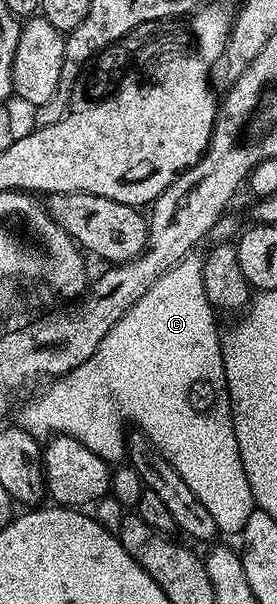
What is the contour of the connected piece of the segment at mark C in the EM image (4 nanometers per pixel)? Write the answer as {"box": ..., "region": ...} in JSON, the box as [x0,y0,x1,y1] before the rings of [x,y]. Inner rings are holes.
{"box":[19,268,255,537],"region":[[[177,268],[167,270],[167,274],[163,274],[163,278],[159,278],[159,282],[155,282],[155,286],[151,286],[151,290],[147,290],[147,294],[143,294],[143,298],[139,298],[139,302],[135,302],[135,306],[131,306],[131,310],[127,310],[127,314],[123,314],[123,318],[119,318],[119,322],[115,322],[115,326],[111,326],[111,330],[105,335],[103,342],[99,342],[95,354],[91,354],[91,358],[87,362],[83,362],[83,366],[75,366],[73,372],[68,372],[66,376],[56,377],[52,382],[46,383],[36,394],[30,395],[26,399],[30,400],[25,405],[23,405],[24,403],[20,405],[22,408],[19,424],[20,427],[26,428],[32,436],[38,438],[52,438],[58,434],[74,436],[84,446],[87,446],[88,450],[101,456],[105,461],[115,462],[120,456],[122,459],[126,455],[127,427],[125,428],[125,420],[134,420],[137,423],[134,425],[140,431],[145,432],[147,438],[151,438],[151,442],[161,451],[163,458],[167,458],[167,462],[171,462],[171,466],[175,466],[175,470],[179,470],[183,482],[187,482],[187,486],[191,486],[191,490],[195,490],[195,498],[199,498],[199,502],[203,502],[203,506],[207,506],[207,510],[211,510],[211,518],[215,518],[218,533],[225,535],[226,532],[227,535],[236,537],[243,532],[255,505],[251,494],[251,482],[247,482],[247,470],[243,470],[243,458],[239,458],[239,442],[235,440],[233,400],[229,397],[227,374],[223,366],[222,333],[219,328],[217,332],[217,320],[213,317],[215,309],[213,303],[207,298],[207,290],[201,279],[177,280],[178,274]]]}

